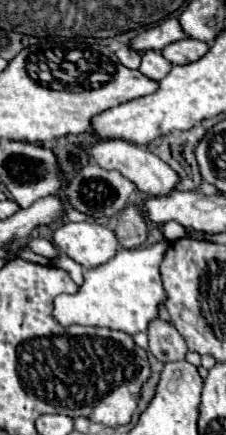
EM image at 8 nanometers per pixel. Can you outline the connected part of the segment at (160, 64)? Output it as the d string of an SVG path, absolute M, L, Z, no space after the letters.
M146 51L146 53L142 55L140 71L142 71L146 77L160 81L160 79L164 79L164 77L170 73L170 69L172 69L172 63L166 61L160 51Z

